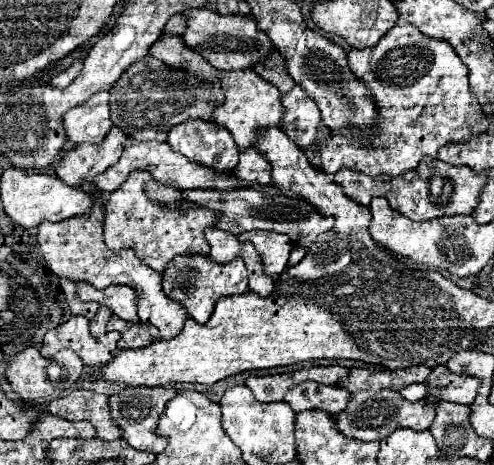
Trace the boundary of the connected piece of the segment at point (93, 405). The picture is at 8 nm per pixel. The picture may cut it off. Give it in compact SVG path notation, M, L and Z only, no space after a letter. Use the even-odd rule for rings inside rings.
M73 390L69 396L47 402L47 412L69 422L87 420L95 428L95 438L111 442L121 436L121 430L109 422L109 404L105 394L91 390Z

